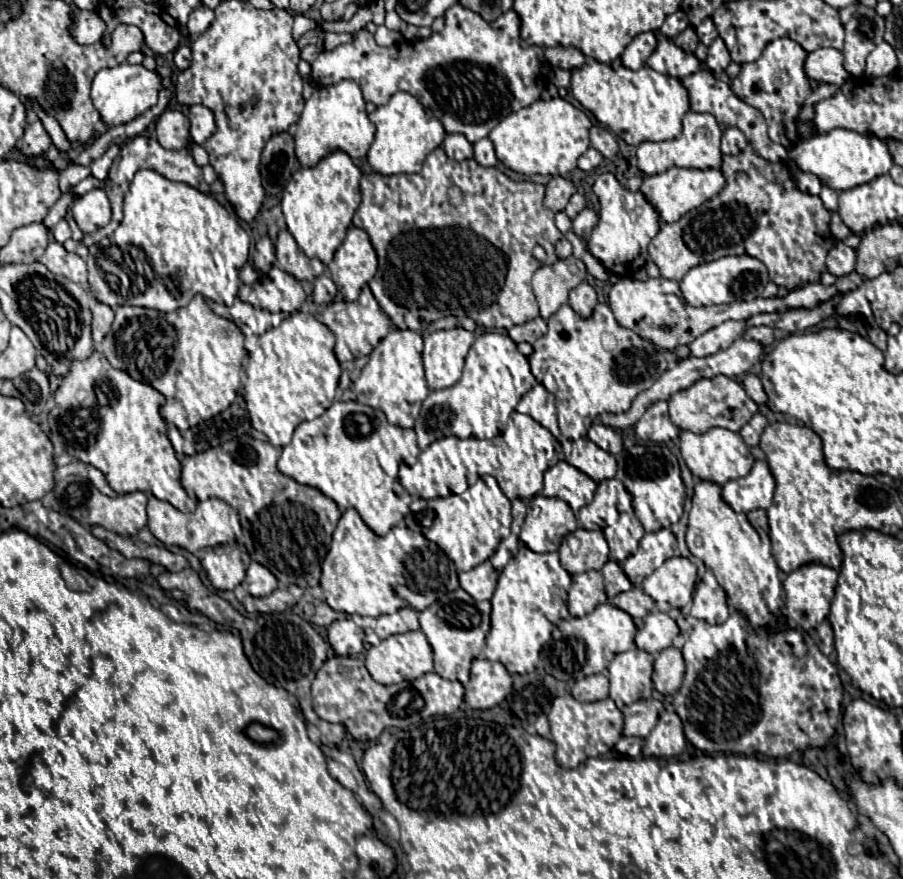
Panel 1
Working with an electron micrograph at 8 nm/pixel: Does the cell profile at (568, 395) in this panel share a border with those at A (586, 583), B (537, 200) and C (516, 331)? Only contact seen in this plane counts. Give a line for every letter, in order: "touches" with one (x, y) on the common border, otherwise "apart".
A: apart
B: touches (556, 311)
C: touches (542, 334)

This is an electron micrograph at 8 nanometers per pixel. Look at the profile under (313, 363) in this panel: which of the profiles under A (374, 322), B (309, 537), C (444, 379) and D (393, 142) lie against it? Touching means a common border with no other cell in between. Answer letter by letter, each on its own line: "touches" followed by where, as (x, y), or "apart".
A: touches (334, 336)
B: touches (271, 443)
C: apart
D: apart

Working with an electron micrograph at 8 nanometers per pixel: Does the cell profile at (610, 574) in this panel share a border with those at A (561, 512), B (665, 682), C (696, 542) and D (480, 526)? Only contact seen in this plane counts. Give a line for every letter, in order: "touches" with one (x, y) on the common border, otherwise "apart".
A: apart
B: apart
C: apart
D: apart

